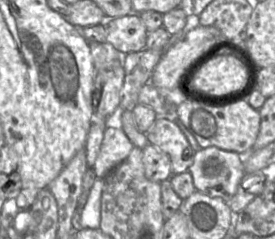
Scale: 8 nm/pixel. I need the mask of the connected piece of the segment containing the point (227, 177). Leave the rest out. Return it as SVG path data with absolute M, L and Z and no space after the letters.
M217 147L200 148L188 171L198 192L224 201L237 192L244 177L244 156Z

